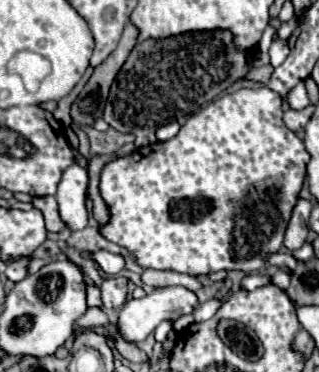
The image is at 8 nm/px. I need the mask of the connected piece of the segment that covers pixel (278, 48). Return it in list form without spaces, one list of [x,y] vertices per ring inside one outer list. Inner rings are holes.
[[[275,37],[275,39],[273,39],[273,43],[271,43],[271,47],[269,47],[271,65],[273,65],[273,67],[279,67],[279,65],[281,65],[281,63],[287,59],[287,55],[289,55],[287,41],[283,41],[283,39]]]

